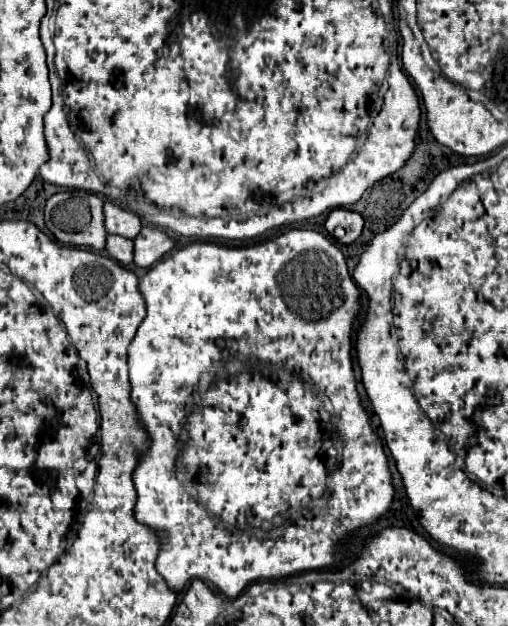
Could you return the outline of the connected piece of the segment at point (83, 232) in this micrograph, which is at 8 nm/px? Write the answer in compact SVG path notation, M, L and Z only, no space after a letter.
M86 190L58 192L46 202L44 216L46 216L48 230L58 242L92 248L92 250L104 250L108 232L104 230L104 198L100 198L98 194Z

